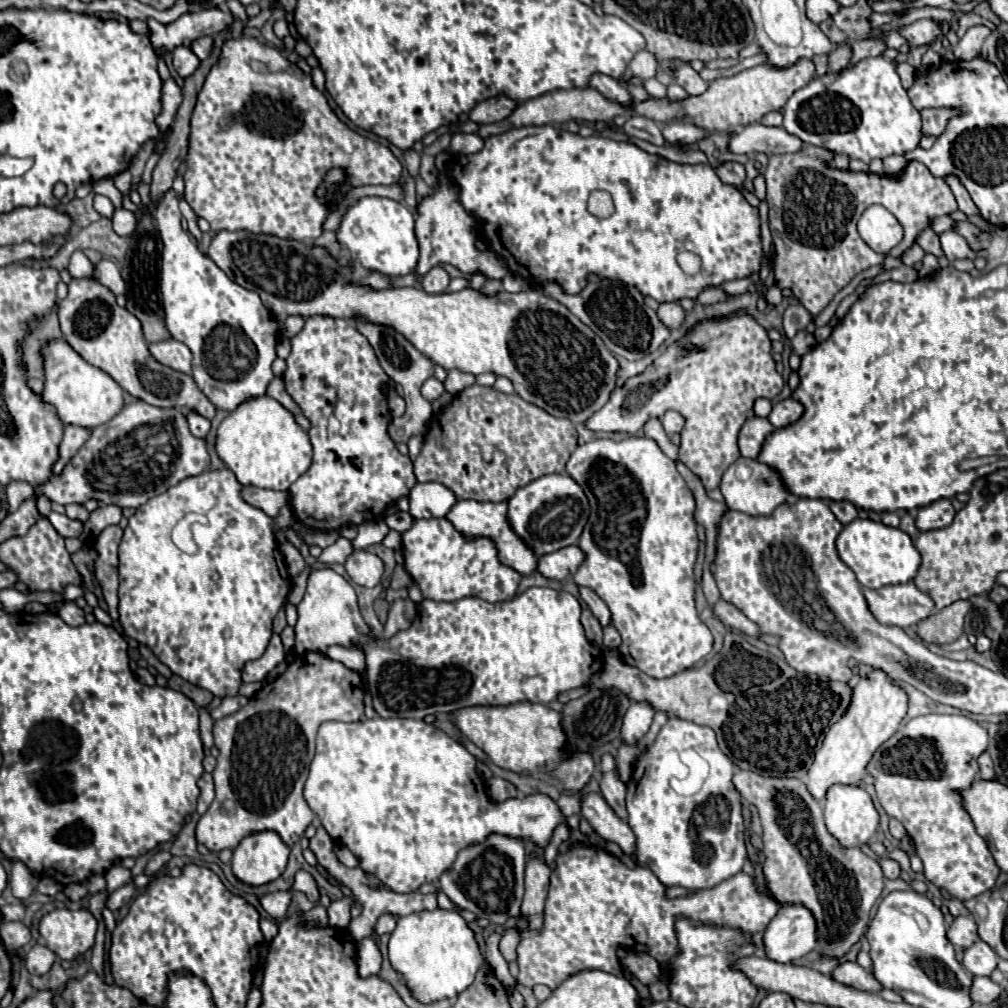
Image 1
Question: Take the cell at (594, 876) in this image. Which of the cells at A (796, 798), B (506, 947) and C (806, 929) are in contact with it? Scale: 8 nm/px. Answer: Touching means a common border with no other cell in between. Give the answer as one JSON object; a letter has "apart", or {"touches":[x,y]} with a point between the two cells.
{"A":{"touches":[777,901]},"B":{"touches":[517,943]},"C":{"touches":[771,919]}}

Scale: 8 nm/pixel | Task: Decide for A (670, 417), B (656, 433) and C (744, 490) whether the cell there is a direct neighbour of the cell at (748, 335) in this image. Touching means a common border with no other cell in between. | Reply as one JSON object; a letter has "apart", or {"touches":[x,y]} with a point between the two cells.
{"A":{"touches":[680,413]},"B":{"touches":[649,419]},"C":{"touches":[726,469]}}

